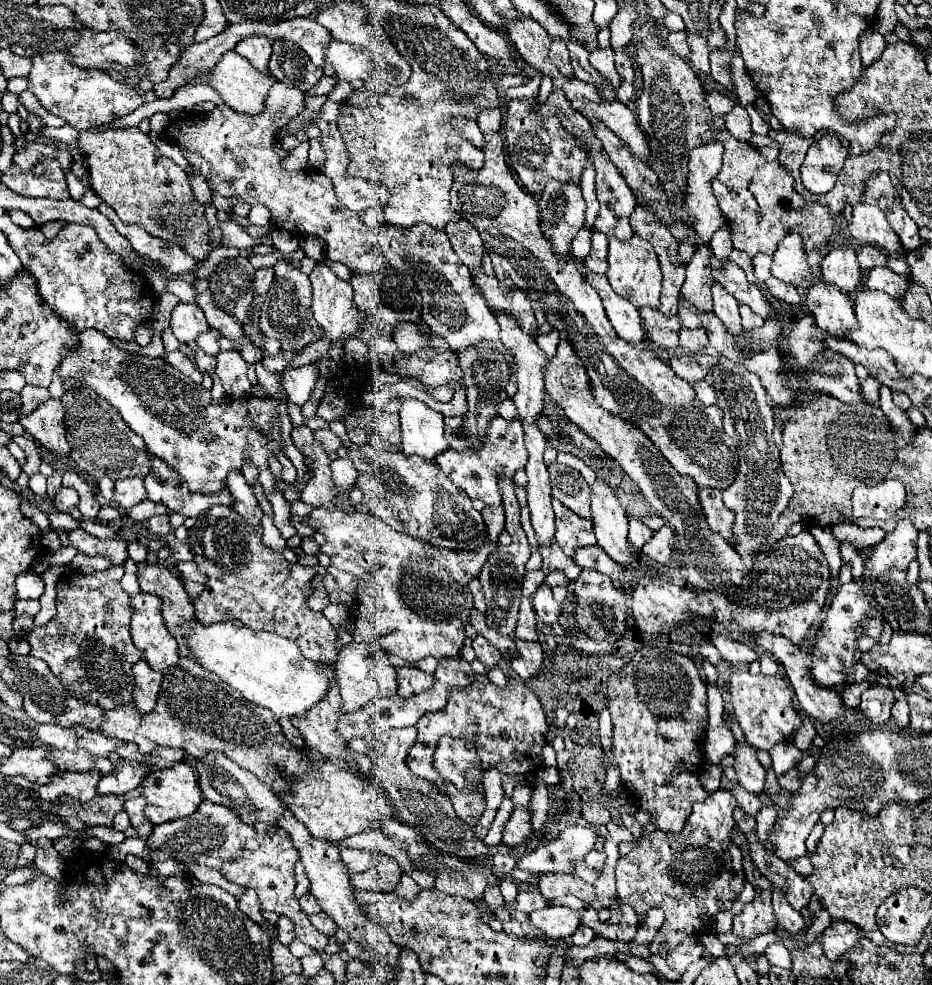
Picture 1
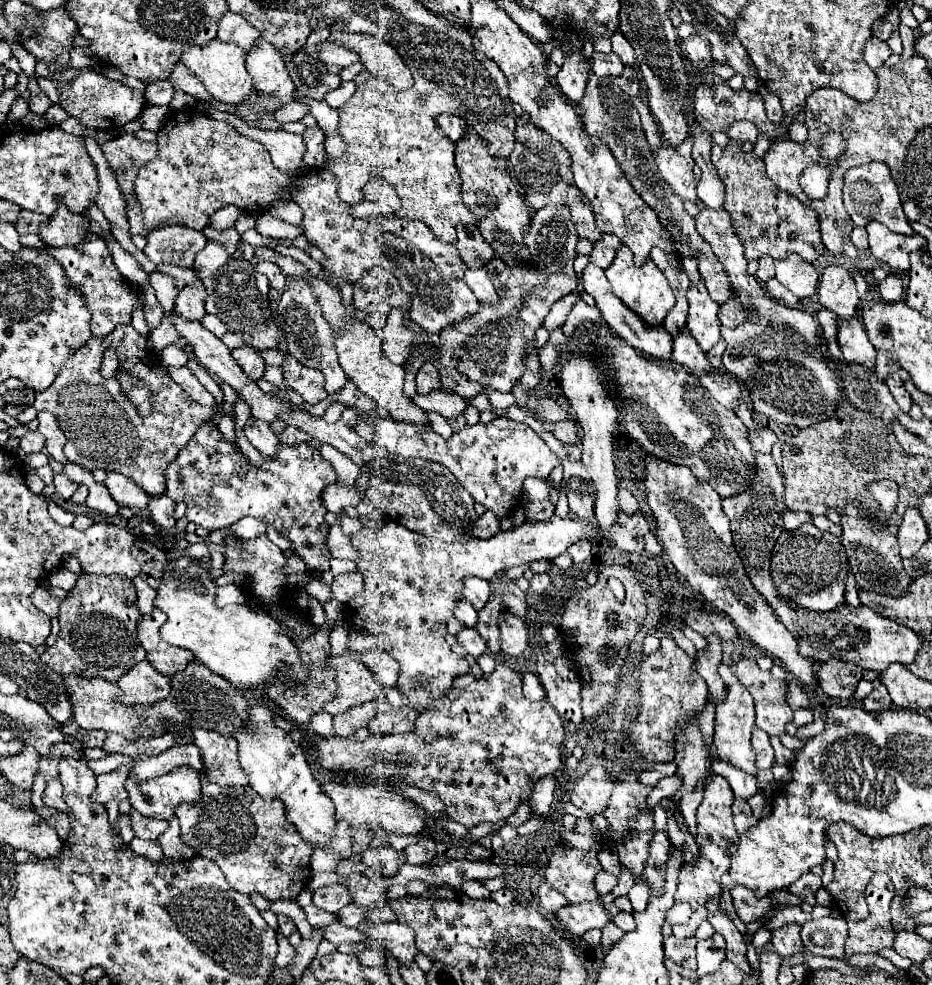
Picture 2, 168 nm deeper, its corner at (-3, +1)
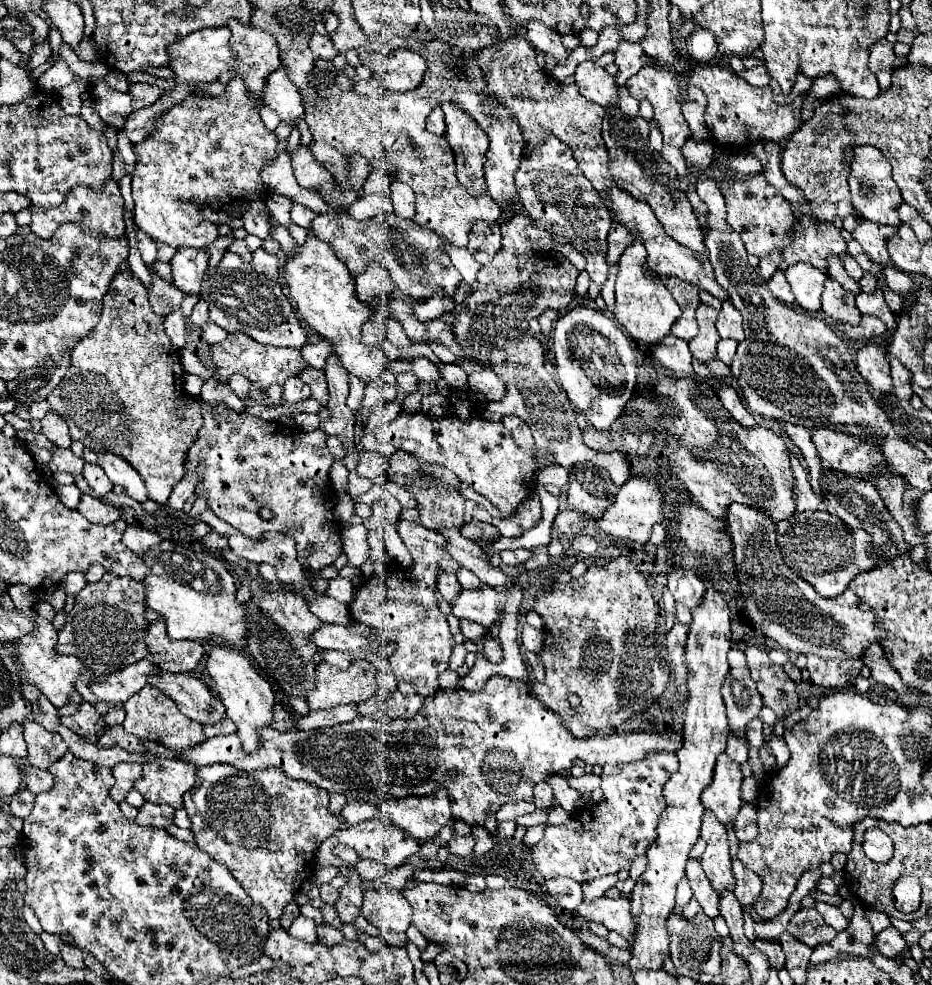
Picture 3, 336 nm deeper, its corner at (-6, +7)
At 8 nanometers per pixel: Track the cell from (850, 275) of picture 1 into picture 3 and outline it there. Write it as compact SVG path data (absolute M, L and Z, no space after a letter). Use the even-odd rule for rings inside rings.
M828 278L824 282L822 310L836 322L850 322L850 324L860 322L860 310L856 308L854 300L856 296L852 292L846 292L836 280Z

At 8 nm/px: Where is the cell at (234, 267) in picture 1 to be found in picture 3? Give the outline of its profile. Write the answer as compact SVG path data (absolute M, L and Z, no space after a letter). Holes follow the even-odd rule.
M226 252L218 266L206 270L200 295L209 304L212 321L228 332L244 332L260 344L282 348L300 348L308 342L308 334L300 326L290 300L282 292L282 286L276 280L258 274L238 254Z

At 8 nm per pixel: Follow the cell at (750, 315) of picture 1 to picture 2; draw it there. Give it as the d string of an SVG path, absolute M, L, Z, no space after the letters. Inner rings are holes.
M729 298L725 304L721 304L719 308L719 322L727 328L737 328L739 324L745 322L747 316L757 318L757 312L753 310L745 310L735 298Z

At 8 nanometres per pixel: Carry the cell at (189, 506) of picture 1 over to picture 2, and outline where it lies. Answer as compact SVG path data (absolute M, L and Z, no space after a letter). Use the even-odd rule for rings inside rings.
M203 426L169 464L165 478L165 494L175 502L185 502L187 518L197 526L223 530L243 516L253 516L275 526L291 542L291 550L303 558L309 570L329 570L329 526L325 522L327 508L323 506L321 492L329 484L335 484L337 476L331 462L307 442L293 446L279 444L275 456L263 456L263 462L253 466L251 462L243 462L237 442L229 442L217 426Z

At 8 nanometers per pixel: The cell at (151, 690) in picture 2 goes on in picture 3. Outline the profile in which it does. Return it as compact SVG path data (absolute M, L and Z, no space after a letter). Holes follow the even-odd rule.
M140 660L138 664L130 664L120 672L112 672L104 678L104 682L96 682L90 690L96 694L98 700L118 704L128 700L128 696L136 694L148 684L148 676L160 676L160 668L154 666L150 660Z

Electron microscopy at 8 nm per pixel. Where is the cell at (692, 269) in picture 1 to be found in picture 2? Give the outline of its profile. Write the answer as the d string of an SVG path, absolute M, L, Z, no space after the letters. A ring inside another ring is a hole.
M699 282L699 286L695 288L689 288L687 298L689 298L687 328L701 346L701 350L709 352L719 342L719 328L721 328L717 318L719 304L709 298L703 282Z

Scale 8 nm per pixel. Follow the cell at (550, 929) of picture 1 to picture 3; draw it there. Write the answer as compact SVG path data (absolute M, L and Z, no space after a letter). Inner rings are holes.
M602 896L590 902L582 902L574 912L588 922L604 924L608 930L614 930L624 938L632 940L634 922L630 914L630 900Z

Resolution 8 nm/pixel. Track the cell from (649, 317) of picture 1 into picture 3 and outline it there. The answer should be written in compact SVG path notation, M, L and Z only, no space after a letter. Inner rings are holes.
M692 360L694 364L694 372L706 378L724 378L730 376L730 368L722 362L722 360L712 360L712 362L700 362L700 360Z

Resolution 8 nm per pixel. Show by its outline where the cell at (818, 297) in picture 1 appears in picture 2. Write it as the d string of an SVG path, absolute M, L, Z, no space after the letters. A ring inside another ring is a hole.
M857 318L851 320L841 320L839 326L839 346L843 352L845 362L861 364L873 370L875 366L875 354L877 350L867 338L867 332L863 330L863 324Z

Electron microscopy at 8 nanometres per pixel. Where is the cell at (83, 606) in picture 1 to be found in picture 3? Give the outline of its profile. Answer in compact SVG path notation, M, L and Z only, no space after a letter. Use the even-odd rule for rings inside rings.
M106 572L102 580L94 584L86 584L84 590L78 592L76 604L72 612L66 614L66 624L58 632L58 654L72 654L80 658L88 668L112 674L128 664L134 664L148 656L148 648L144 642L148 622L144 618L146 602L144 584L132 580L128 576L114 576Z

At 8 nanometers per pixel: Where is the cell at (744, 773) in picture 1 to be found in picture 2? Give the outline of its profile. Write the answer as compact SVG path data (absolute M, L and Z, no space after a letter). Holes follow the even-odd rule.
M719 666L719 674L723 678L723 682L727 684L727 700L721 702L717 706L715 712L715 734L713 734L713 744L717 748L717 754L721 760L749 772L749 774L757 774L755 768L755 754L751 748L751 728L755 724L755 708L753 708L753 696L749 694L749 690L745 690L745 686L739 682L739 678L733 674L733 670L729 666Z

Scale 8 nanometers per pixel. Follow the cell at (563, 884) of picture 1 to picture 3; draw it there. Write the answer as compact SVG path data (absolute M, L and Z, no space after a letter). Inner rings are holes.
M648 752L636 762L606 764L600 774L604 800L588 806L588 816L584 818L574 818L564 826L546 826L544 838L532 846L538 870L546 878L566 876L584 884L604 874L618 874L622 868L630 868L634 856L644 854L652 840L656 840L656 826L664 810L662 786L672 772L676 772L674 752Z

